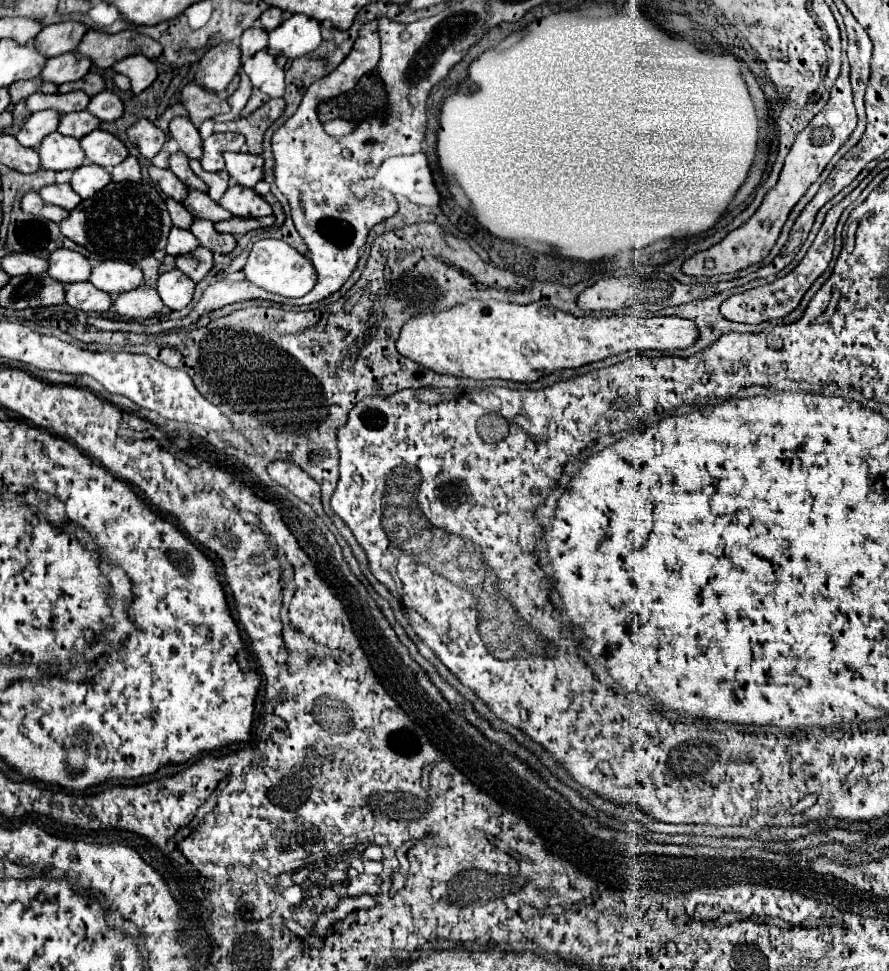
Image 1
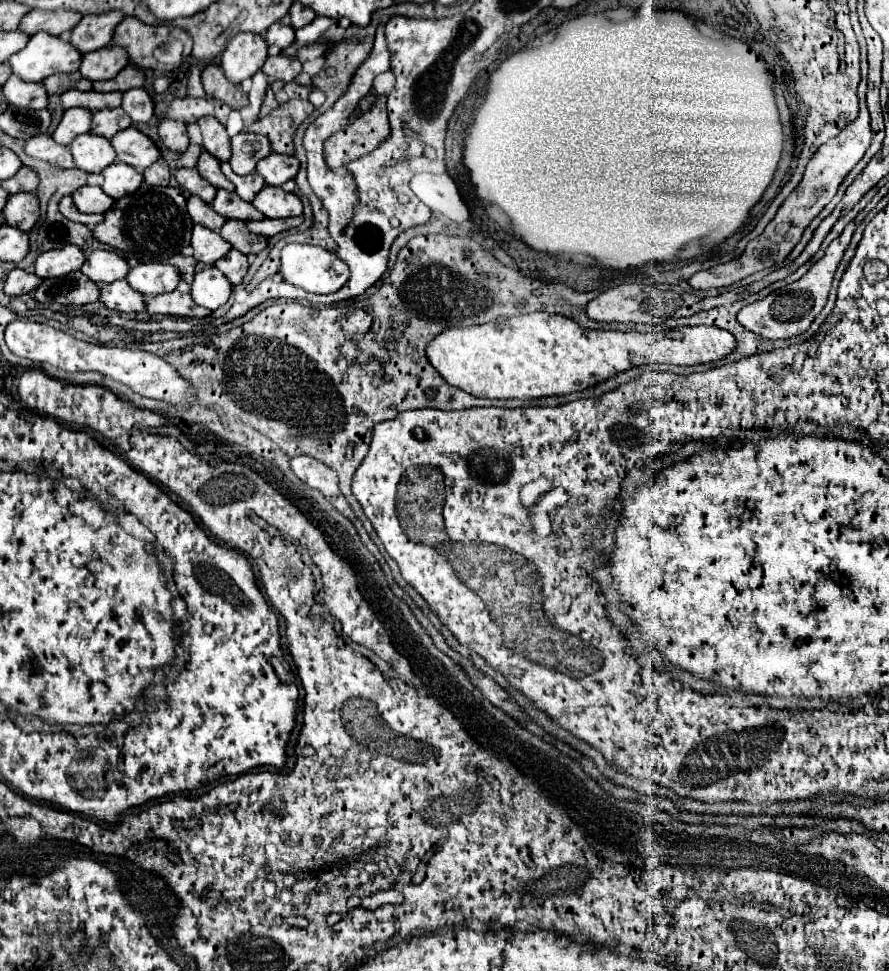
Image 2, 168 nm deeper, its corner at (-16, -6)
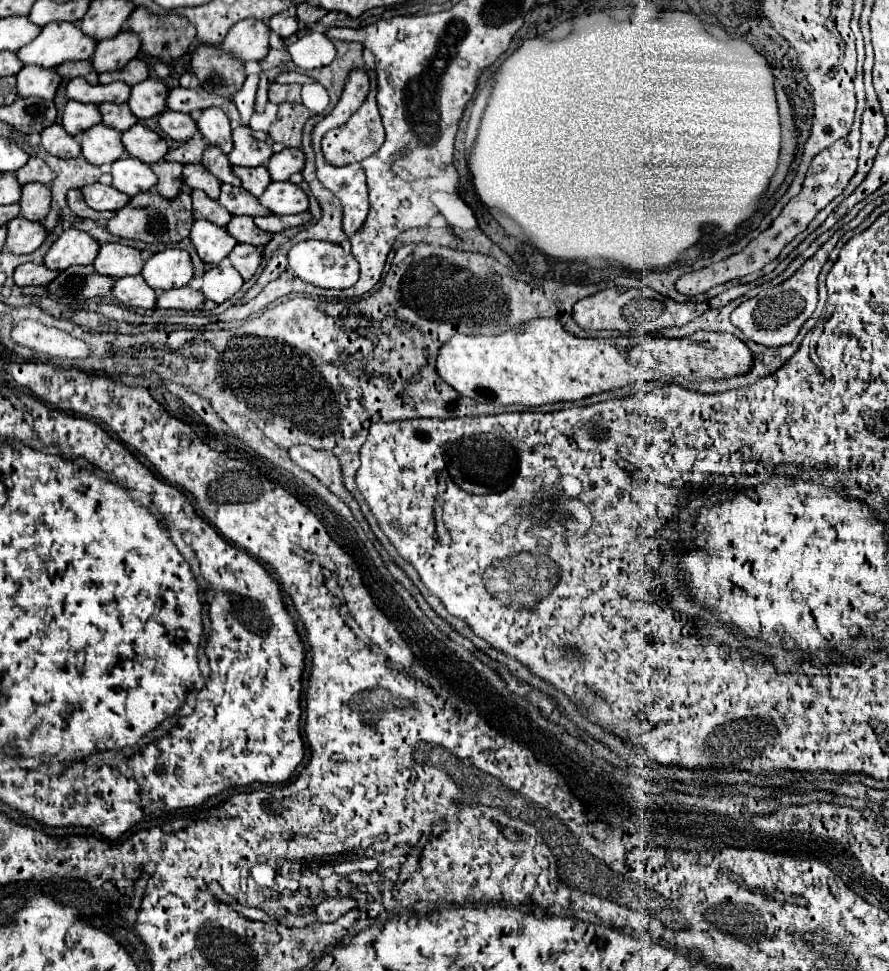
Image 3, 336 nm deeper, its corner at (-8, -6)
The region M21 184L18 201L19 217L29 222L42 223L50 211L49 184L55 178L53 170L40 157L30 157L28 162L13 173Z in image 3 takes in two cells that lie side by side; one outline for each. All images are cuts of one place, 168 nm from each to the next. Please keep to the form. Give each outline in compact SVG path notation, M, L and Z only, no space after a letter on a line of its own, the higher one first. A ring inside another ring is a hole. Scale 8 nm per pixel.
M32 156L24 166L21 166L21 168L13 174L21 186L35 182L49 185L55 178L53 170L47 166L47 162L44 162L40 157Z
M28 183L21 186L19 217L29 222L42 223L50 211L51 191L49 185Z

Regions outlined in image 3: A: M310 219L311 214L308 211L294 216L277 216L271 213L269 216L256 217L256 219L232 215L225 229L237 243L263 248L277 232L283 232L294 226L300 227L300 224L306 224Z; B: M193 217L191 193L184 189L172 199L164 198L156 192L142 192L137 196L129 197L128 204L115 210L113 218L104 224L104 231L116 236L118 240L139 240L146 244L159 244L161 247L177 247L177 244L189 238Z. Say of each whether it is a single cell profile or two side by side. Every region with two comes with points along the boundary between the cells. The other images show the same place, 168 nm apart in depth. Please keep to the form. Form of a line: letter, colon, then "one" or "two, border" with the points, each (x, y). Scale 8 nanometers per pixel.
A: two, border (253, 219), (253, 223), (259, 229), (273, 234)
B: one

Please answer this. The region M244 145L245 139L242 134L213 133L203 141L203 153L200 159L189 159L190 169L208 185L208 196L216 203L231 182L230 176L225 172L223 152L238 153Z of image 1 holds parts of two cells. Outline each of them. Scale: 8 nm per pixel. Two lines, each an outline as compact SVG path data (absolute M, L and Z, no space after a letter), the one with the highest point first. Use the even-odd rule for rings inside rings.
M213 133L203 141L203 153L199 159L202 169L212 173L225 170L223 152L238 153L244 145L245 139L242 134Z
M189 159L189 165L190 169L196 173L196 176L208 185L208 196L218 203L218 200L220 200L224 191L228 189L230 185L230 176L225 170L213 173L203 170L199 160L196 159Z

